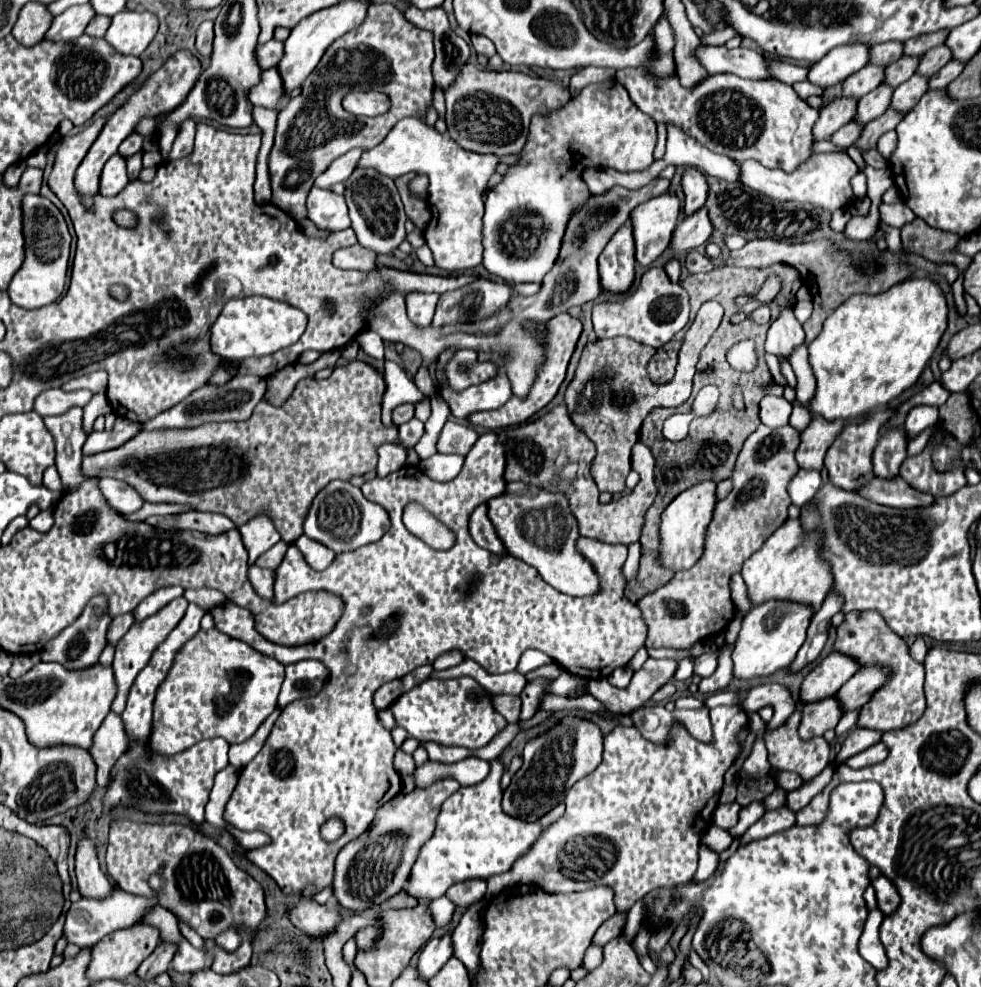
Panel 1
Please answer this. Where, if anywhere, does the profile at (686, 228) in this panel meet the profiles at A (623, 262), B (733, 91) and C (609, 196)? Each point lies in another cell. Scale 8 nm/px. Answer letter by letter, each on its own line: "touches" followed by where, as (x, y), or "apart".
A: apart
B: apart
C: apart

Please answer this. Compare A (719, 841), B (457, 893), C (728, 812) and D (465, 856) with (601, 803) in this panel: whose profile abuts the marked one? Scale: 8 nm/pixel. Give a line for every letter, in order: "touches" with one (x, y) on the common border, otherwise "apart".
A: touches (701, 833)
B: touches (486, 889)
C: touches (713, 812)
D: touches (518, 859)

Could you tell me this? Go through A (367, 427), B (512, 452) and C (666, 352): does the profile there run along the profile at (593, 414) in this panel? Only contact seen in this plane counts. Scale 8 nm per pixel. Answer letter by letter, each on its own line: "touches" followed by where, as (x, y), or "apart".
A: apart
B: touches (590, 440)
C: touches (675, 366)

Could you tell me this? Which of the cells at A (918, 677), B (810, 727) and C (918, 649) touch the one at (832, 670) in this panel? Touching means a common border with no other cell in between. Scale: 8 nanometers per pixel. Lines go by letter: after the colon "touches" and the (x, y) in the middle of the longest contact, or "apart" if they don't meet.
A: touches (848, 656)
B: touches (820, 699)
C: apart

